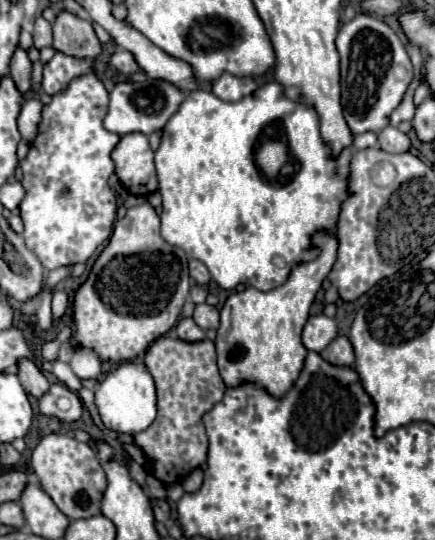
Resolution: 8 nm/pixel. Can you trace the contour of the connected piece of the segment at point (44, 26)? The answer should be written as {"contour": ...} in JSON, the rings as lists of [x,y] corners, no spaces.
{"contour":[[[38,17],[34,21],[34,47],[42,49],[50,45],[52,45],[52,25],[44,17]]]}

